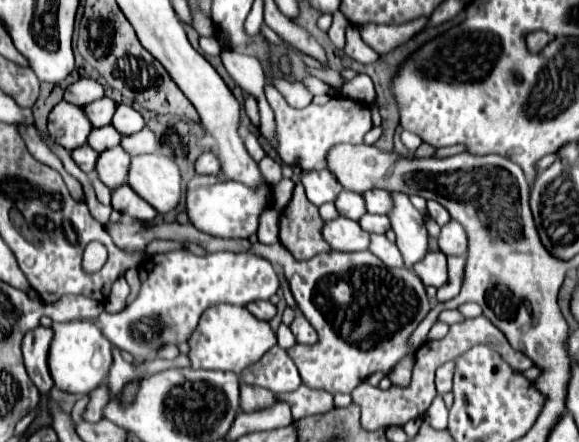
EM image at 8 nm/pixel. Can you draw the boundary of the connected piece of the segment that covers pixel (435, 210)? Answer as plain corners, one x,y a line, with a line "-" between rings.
427,201
427,207
429,207
429,215
437,221
437,225
445,225
445,223
449,223
451,221
451,217
449,217
449,213
447,213
447,209
443,207
443,205
439,205
437,201

